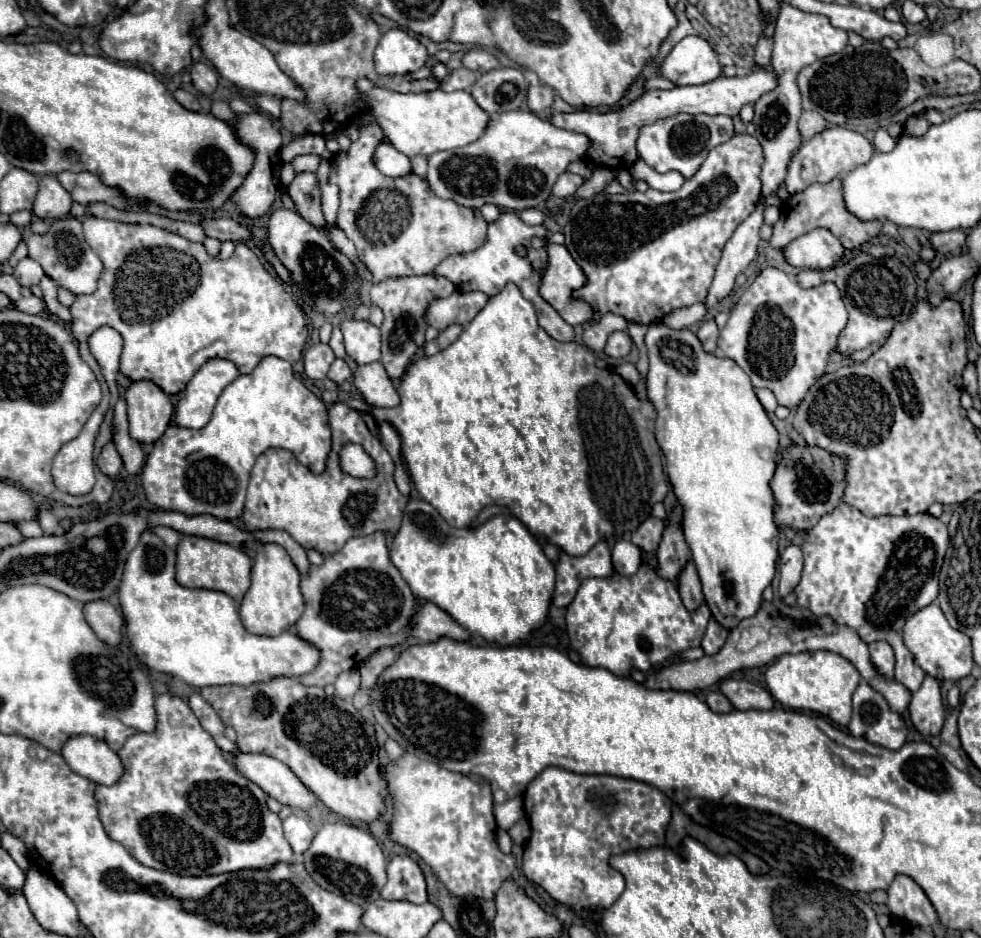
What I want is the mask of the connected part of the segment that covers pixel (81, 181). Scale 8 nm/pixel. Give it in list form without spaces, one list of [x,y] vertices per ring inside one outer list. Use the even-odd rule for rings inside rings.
[[[62,171],[56,175],[56,179],[60,179],[62,187],[72,195],[72,199],[76,203],[88,205],[88,203],[96,203],[96,201],[104,201],[110,203],[116,209],[126,209],[132,205],[138,205],[136,201],[128,201],[120,195],[118,189],[106,187],[100,183],[100,179],[92,173],[70,173],[70,171]]]

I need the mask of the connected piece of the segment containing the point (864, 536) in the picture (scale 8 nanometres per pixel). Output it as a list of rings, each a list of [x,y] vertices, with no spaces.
[[[840,503],[832,513],[824,515],[812,531],[806,533],[802,543],[804,571],[800,583],[794,587],[796,605],[812,611],[814,615],[826,615],[834,623],[852,627],[864,643],[888,641],[896,655],[896,681],[902,683],[910,693],[918,691],[926,673],[916,667],[910,651],[902,641],[902,627],[908,615],[934,603],[938,597],[938,573],[942,567],[944,553],[948,549],[948,527],[930,513],[916,513],[910,517],[866,517],[858,509]]]

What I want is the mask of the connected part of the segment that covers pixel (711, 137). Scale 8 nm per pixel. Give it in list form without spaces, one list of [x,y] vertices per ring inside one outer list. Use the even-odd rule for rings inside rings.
[[[676,115],[664,121],[656,121],[652,125],[646,125],[640,129],[638,137],[638,153],[640,159],[646,161],[654,171],[658,173],[668,173],[668,171],[678,171],[684,177],[692,177],[696,169],[702,165],[706,159],[710,147],[716,147],[728,141],[734,135],[732,119],[726,115]]]

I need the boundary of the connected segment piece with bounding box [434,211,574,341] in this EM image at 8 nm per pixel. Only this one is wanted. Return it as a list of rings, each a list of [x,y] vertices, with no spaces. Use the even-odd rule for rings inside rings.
[[[504,211],[498,221],[488,225],[488,237],[486,237],[486,243],[482,247],[478,247],[470,255],[450,255],[450,257],[446,257],[434,269],[434,273],[450,279],[456,285],[458,291],[482,291],[488,297],[494,297],[496,293],[500,293],[504,289],[504,285],[508,281],[512,281],[512,283],[516,283],[518,289],[521,289],[523,296],[534,303],[540,327],[556,341],[572,341],[574,339],[572,325],[566,323],[560,317],[560,313],[538,295],[538,285],[540,285],[540,279],[542,279],[542,271],[546,267],[546,249],[534,251],[530,247],[530,239],[532,237],[546,237],[546,235],[548,233],[542,225],[536,225],[536,227],[524,225],[518,219],[516,213]]]

